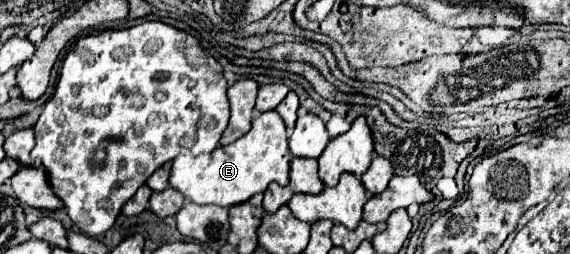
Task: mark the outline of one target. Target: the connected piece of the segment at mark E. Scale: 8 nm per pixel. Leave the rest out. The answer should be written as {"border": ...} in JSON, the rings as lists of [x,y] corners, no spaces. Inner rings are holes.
{"border":[[[277,111],[259,113],[253,119],[251,131],[245,133],[235,143],[217,147],[209,155],[179,155],[173,159],[171,167],[171,187],[181,191],[187,201],[197,205],[221,205],[231,207],[247,201],[255,193],[263,193],[271,181],[279,185],[289,183],[289,147],[287,129]]]}

